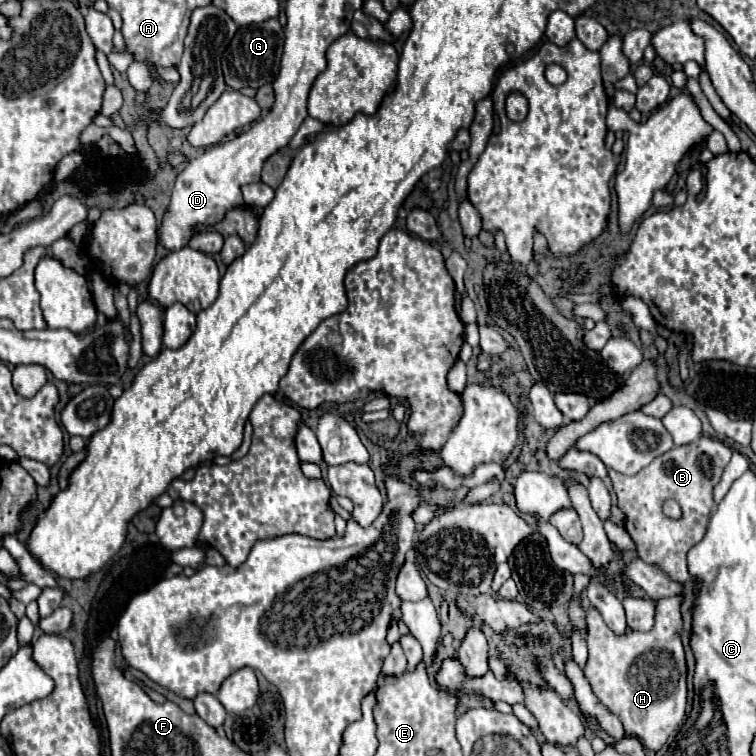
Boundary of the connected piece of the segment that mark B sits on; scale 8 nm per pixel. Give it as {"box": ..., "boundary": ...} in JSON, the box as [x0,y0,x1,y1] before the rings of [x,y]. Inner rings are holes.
{"box":[608,437,732,581],"boundary":[[[700,437],[688,445],[670,449],[668,453],[656,457],[648,467],[628,477],[618,471],[608,471],[614,491],[618,495],[618,507],[626,515],[626,531],[638,547],[638,555],[644,563],[656,565],[674,581],[690,581],[686,567],[686,553],[696,545],[708,527],[708,515],[714,507],[712,489],[720,481],[726,465],[730,463],[732,449],[718,439]],[[666,499],[678,501],[682,517],[670,519],[664,515],[662,505]]]}

